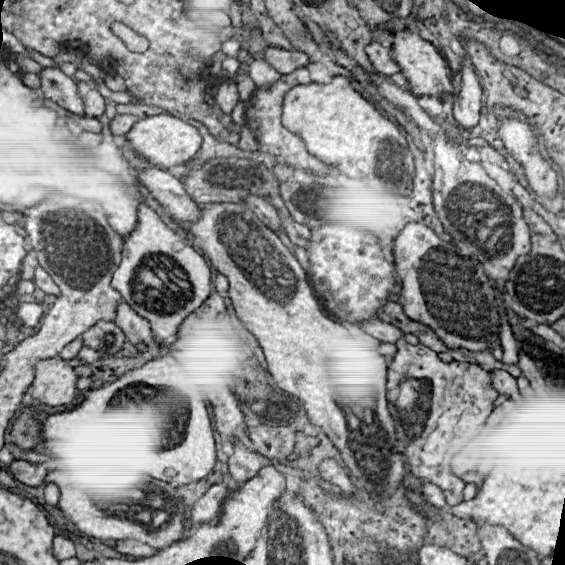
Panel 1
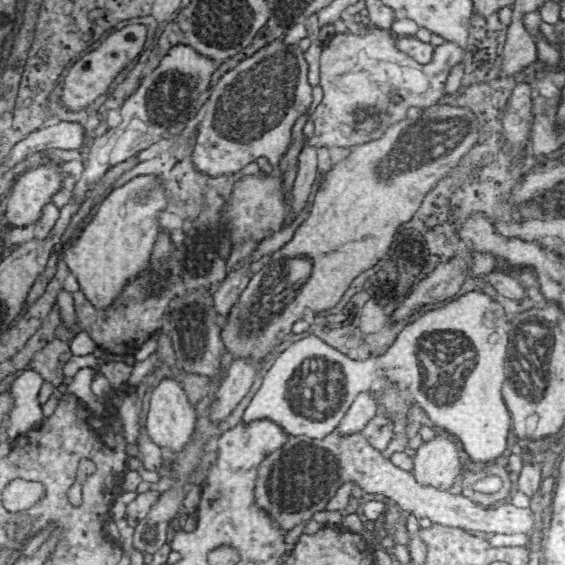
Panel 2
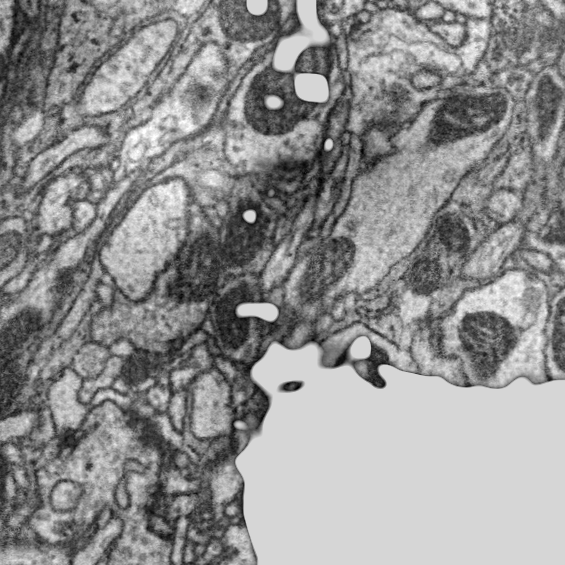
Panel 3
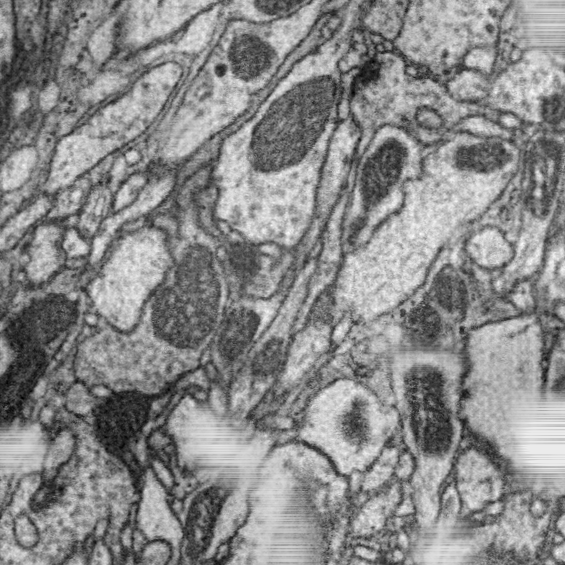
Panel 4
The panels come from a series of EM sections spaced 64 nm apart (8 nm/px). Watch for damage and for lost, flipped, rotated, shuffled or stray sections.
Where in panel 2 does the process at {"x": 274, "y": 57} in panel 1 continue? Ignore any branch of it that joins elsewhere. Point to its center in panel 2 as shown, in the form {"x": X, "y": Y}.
{"x": 66, "y": 301}

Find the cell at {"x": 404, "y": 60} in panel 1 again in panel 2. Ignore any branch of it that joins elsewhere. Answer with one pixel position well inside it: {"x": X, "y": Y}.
{"x": 31, "y": 192}

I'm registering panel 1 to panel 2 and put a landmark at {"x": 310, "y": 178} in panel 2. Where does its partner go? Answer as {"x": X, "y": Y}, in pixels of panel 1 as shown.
{"x": 367, "y": 330}

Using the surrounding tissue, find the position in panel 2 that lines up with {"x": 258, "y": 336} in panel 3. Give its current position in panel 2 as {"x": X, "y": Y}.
{"x": 217, "y": 343}

